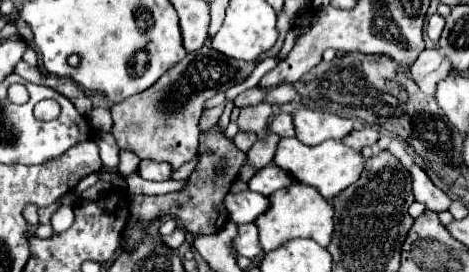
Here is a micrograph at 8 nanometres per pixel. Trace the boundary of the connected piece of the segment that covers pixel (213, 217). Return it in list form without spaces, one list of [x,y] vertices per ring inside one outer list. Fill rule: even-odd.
[[[212,127],[206,135],[200,135],[200,155],[200,163],[190,175],[186,189],[178,193],[166,193],[160,199],[156,195],[130,195],[130,213],[134,213],[140,221],[152,221],[156,217],[172,215],[190,235],[220,231],[230,219],[228,211],[224,209],[224,197],[238,177],[246,161],[246,153],[238,151],[236,145],[218,131],[218,127]]]

